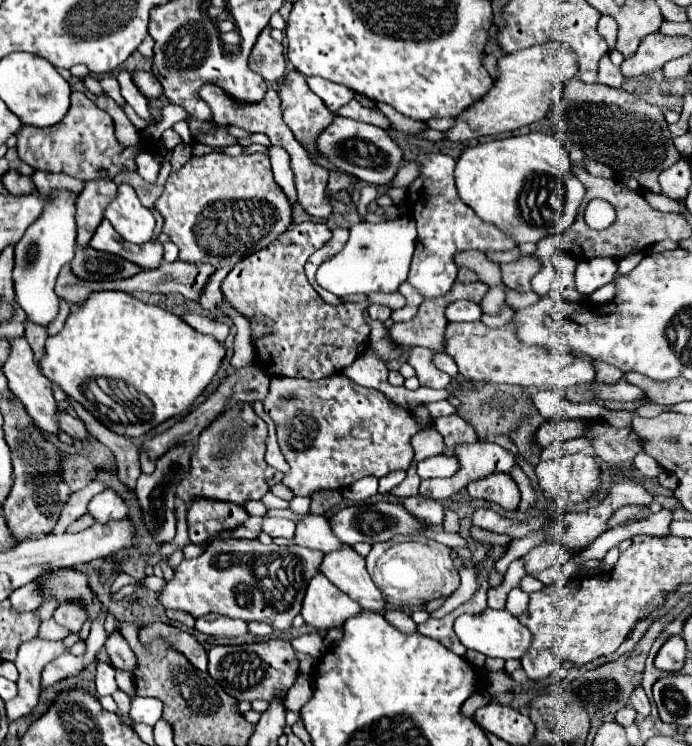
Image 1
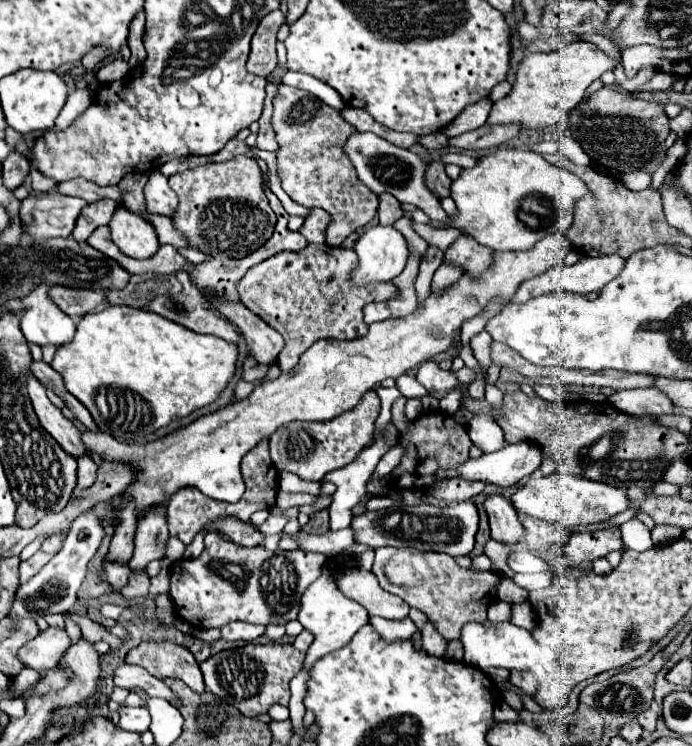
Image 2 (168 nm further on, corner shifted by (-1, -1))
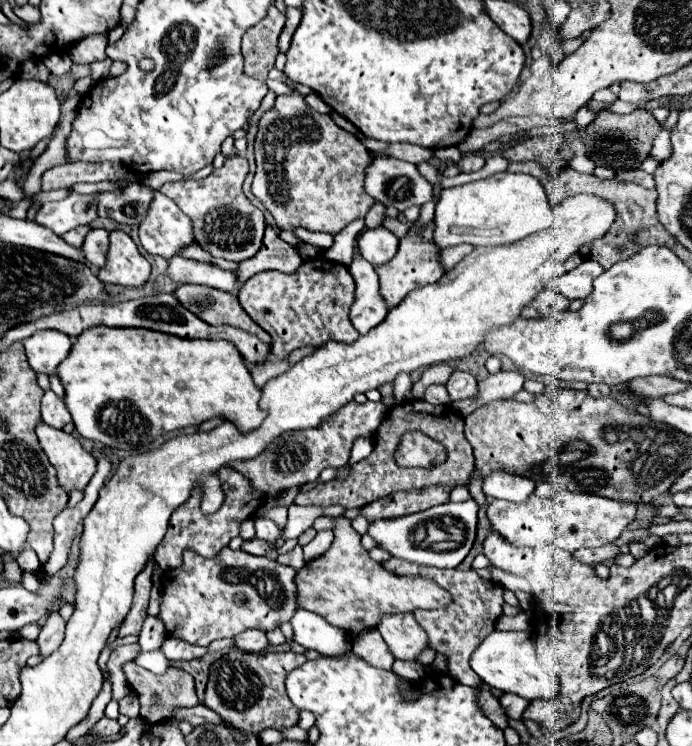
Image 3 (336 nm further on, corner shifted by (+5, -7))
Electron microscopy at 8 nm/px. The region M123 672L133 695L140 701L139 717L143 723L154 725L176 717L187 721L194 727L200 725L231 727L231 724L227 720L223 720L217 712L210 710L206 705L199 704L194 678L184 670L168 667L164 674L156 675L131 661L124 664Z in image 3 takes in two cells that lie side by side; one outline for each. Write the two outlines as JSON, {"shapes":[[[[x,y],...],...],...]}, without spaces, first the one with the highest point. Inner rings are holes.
{"shapes":[[[[131,661],[124,664],[123,672],[133,695],[140,701],[139,717],[143,723],[159,724],[172,719],[178,708],[199,705],[194,678],[180,668],[168,667],[164,674],[156,675]]],[[[202,704],[178,708],[174,717],[187,721],[194,727],[200,725],[227,725],[227,727],[231,727],[231,724],[227,720],[223,720],[217,712]]]]}

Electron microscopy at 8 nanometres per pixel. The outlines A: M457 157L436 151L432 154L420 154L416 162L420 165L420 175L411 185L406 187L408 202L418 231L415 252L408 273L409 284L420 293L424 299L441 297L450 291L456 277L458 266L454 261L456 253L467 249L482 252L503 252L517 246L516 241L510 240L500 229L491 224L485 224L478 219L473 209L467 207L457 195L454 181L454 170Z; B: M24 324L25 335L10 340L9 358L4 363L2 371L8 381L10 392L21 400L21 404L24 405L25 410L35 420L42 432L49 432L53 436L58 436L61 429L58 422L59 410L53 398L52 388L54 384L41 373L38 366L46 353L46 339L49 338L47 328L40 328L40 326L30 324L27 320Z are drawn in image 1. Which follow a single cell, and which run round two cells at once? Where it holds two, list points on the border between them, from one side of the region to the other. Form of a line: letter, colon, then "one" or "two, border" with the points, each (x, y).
A: one
B: two, border (25, 336), (32, 351), (33, 361), (37, 364)

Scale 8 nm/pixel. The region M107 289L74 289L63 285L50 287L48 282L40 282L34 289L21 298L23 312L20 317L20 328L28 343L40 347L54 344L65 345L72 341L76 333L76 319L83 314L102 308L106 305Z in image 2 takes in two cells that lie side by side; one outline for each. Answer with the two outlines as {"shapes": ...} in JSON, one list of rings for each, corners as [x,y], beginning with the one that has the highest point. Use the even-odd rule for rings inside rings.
{"shapes":[[[[40,282],[21,298],[23,312],[20,328],[28,343],[40,347],[54,344],[65,345],[72,341],[76,333],[76,318],[58,309],[50,297],[50,284]]],[[[63,285],[50,287],[50,297],[58,309],[76,319],[106,305],[106,292],[107,289],[74,289]]]]}

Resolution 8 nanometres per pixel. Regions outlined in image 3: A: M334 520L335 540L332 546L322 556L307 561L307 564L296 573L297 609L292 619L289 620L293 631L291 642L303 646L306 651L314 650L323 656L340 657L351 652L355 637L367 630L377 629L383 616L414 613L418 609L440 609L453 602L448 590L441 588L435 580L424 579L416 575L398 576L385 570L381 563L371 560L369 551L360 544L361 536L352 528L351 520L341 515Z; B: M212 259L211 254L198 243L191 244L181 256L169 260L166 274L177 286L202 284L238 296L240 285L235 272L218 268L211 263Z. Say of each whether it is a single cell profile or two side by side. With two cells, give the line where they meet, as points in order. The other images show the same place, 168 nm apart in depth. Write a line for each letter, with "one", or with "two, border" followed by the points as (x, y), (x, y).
A: two, border (297, 607), (299, 606), (318, 613), (330, 623), (339, 627), (352, 640)
B: two, border (181, 256), (196, 259), (210, 263)

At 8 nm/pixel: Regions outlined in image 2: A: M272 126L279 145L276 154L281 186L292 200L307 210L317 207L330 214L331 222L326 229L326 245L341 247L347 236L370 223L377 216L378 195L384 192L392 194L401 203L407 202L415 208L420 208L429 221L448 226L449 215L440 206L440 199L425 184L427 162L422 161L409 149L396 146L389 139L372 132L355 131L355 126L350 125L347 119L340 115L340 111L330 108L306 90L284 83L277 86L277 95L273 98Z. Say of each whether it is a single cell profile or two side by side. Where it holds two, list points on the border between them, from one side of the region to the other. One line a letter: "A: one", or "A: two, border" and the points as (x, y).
A: two, border (355, 131), (345, 140), (342, 150), (352, 164), (356, 176), (377, 195)

